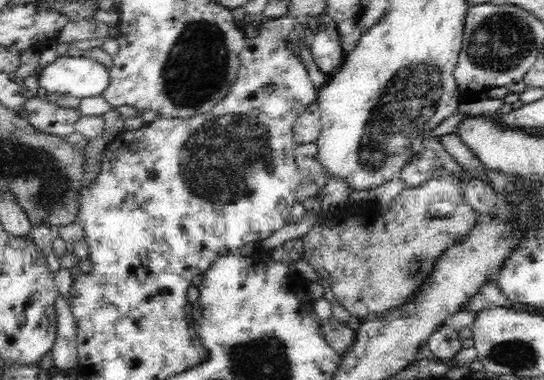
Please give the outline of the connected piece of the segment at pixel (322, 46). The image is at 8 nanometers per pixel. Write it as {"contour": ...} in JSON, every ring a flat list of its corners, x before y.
{"contour":[[328,20,309,42,312,57,319,70,327,75,342,64,344,51,336,24]]}

